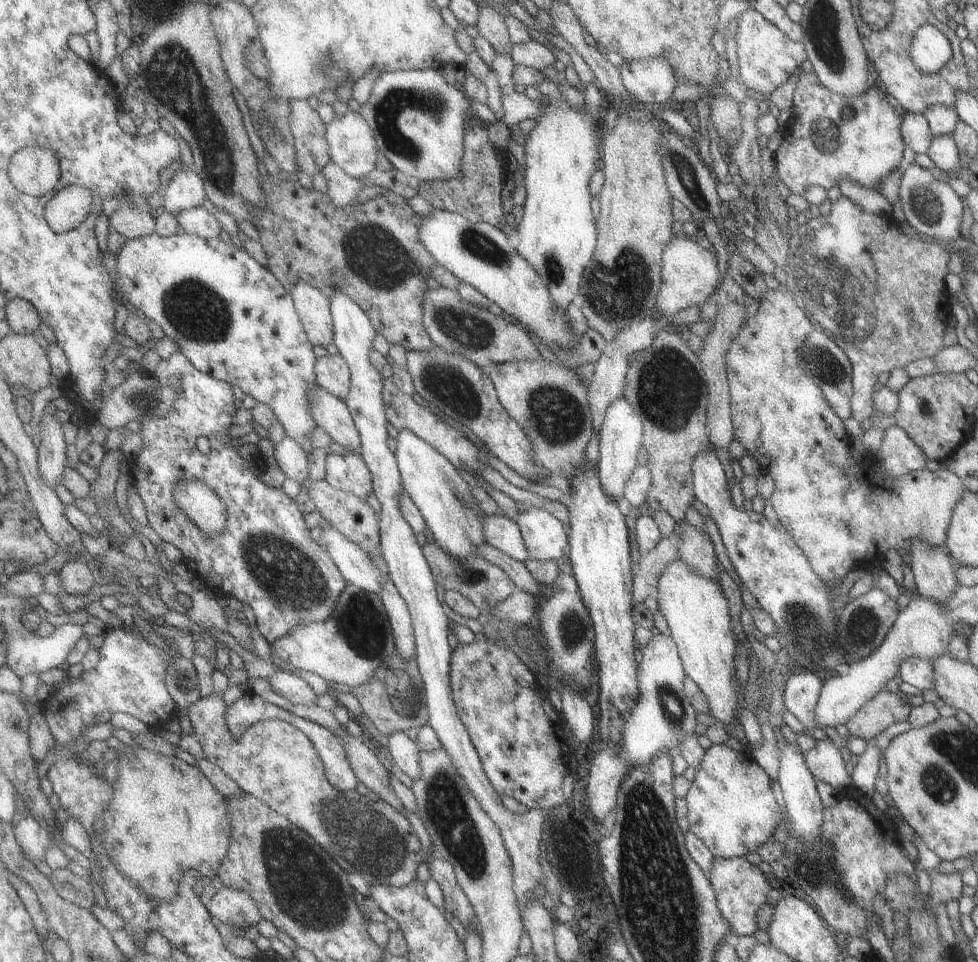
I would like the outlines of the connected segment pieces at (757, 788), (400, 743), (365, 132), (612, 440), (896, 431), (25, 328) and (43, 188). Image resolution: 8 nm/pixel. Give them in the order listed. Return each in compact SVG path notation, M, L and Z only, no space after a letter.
M724 744L712 745L705 750L696 770L690 790L683 798L687 804L686 818L690 822L689 831L694 836L698 836L714 857L744 857L746 854L756 852L764 842L774 836L779 823L785 820L785 814L770 787L771 778L756 763L751 754L738 752Z
M396 732L389 736L389 750L397 772L405 772L414 781L422 776L421 745L414 742L407 732Z
M348 111L344 116L335 116L332 122L326 126L326 138L330 142L330 154L332 154L332 163L336 162L342 166L350 176L358 179L369 177L371 173L377 170L378 155L381 153L378 146L378 134L370 126L369 120L366 120L361 112Z
M620 395L618 400L614 400L614 404L610 404L606 408L604 422L602 422L599 435L600 456L598 456L596 474L598 474L600 486L602 486L602 490L604 490L606 496L610 497L610 500L614 500L614 502L623 506L624 496L622 494L624 494L624 487L626 486L626 482L630 480L630 474L634 472L634 469L639 464L636 456L638 450L643 446L643 426L639 416L634 412L632 406L630 406L630 402L622 395Z
M898 425L885 430L880 450L874 454L878 460L878 470L894 478L922 470L928 463L926 454Z
M15 298L7 304L7 321L14 333L34 335L40 332L42 323L45 321L31 300Z
M34 145L14 155L9 174L22 192L41 197L58 190L62 165L52 148Z

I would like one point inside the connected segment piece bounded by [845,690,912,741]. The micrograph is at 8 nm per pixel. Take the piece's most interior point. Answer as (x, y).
(886, 708)

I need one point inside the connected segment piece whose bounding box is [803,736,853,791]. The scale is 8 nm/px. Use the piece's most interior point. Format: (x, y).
(824, 761)

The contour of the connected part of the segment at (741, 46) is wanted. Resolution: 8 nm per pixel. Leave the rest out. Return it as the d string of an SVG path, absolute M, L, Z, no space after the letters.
M748 8L738 14L738 34L736 34L736 54L738 54L738 80L761 96L771 92L786 82L790 75L801 68L807 60L804 43L790 39L775 24L768 22L755 8Z

